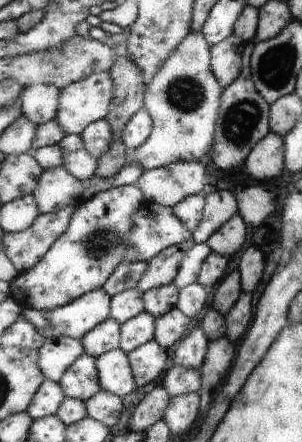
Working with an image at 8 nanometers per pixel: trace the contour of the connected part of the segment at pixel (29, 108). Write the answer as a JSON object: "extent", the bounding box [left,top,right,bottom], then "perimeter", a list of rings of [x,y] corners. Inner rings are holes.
{"extent":[23,85,63,125],"perimeter":[[[35,85],[24,89],[23,112],[27,118],[43,125],[57,120],[61,109],[63,89],[57,85]]]}

